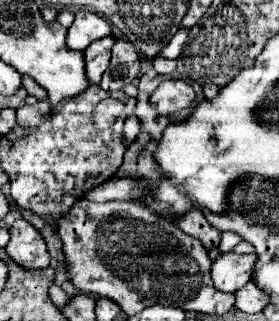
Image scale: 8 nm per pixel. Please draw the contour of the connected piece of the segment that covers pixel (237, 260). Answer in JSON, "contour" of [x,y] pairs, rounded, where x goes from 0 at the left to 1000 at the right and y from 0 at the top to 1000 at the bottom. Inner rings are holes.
{"contour":[[[781,791],[760,816],[760,872],[789,910],[846,910],[903,866],[918,791]]]}

